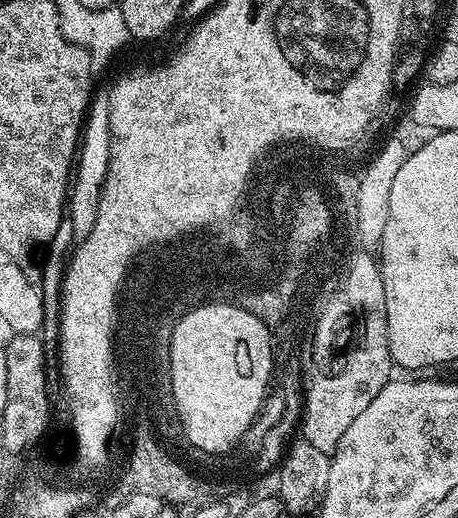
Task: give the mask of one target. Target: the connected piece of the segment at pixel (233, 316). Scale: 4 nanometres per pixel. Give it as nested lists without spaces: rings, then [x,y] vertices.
[[[206,302],[202,306],[195,306],[193,310],[187,310],[185,314],[180,316],[178,324],[172,330],[169,358],[171,368],[174,371],[174,378],[176,379],[175,388],[178,404],[180,405],[180,410],[184,410],[186,429],[188,429],[188,434],[192,434],[192,442],[196,442],[196,446],[204,446],[204,450],[224,450],[224,446],[232,446],[232,442],[236,442],[236,434],[242,434],[248,427],[248,418],[252,418],[256,405],[265,401],[265,395],[270,390],[268,381],[272,378],[272,342],[274,346],[274,338],[268,335],[268,330],[269,327],[258,316],[254,316],[237,306],[222,304],[221,302]]]

